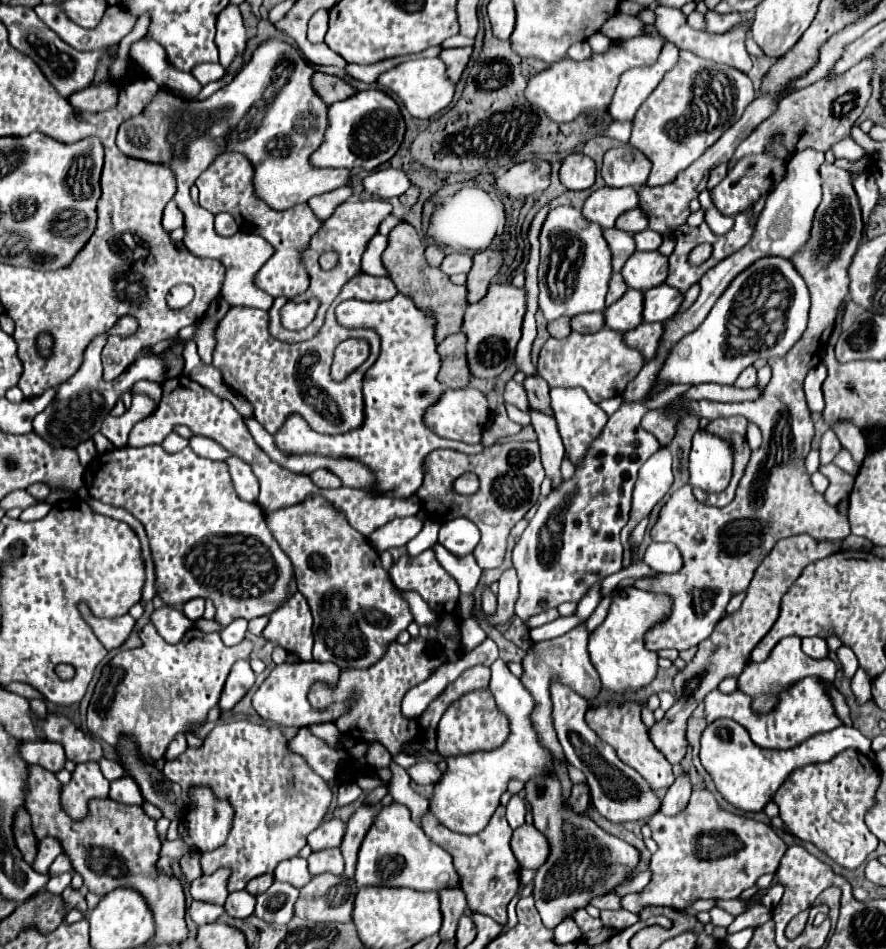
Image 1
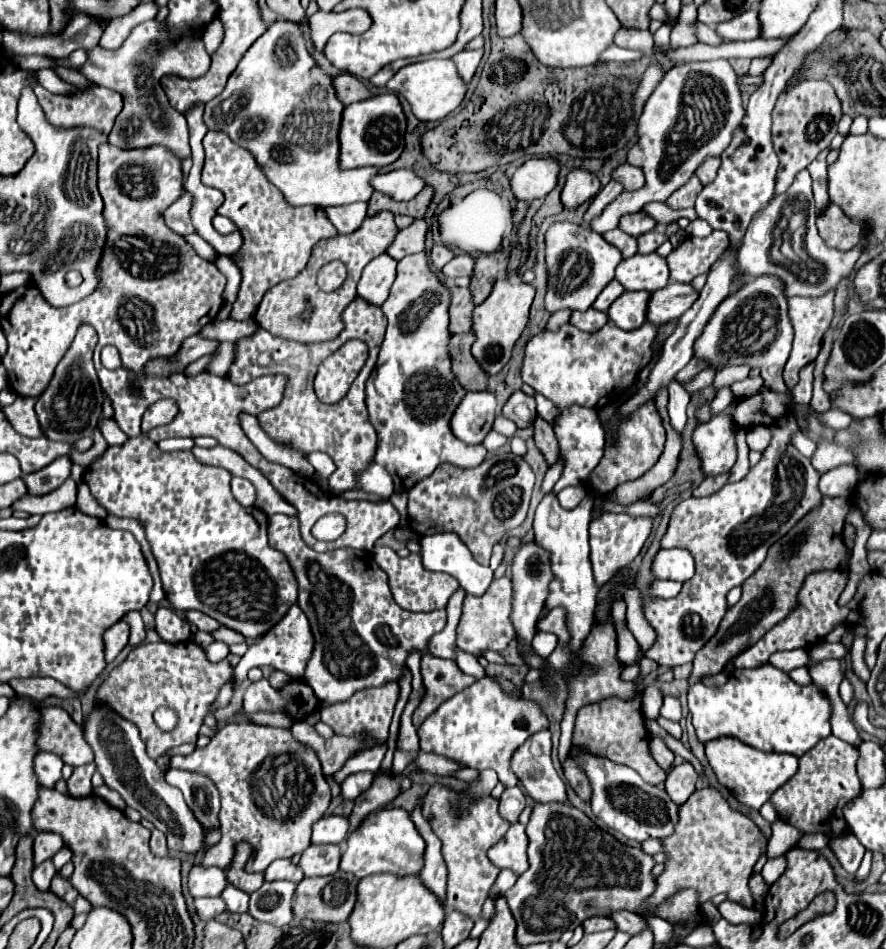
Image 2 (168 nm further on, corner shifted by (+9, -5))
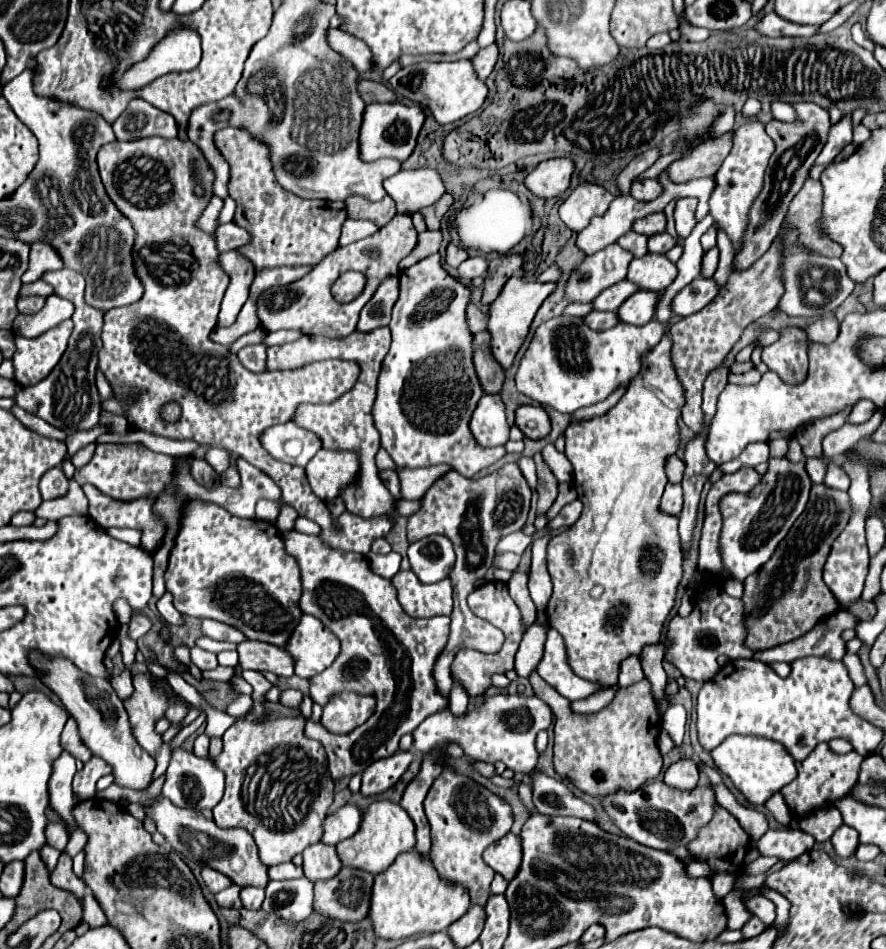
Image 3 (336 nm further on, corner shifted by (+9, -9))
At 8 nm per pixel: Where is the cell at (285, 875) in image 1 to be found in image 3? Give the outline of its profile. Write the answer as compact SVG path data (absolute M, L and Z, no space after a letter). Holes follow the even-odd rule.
M280 863L280 865L270 867L268 875L270 879L296 879L304 873L302 873L302 867L296 867L294 863Z

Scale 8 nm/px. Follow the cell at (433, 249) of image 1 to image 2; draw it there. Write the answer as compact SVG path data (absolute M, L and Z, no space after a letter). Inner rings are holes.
M434 245L432 251L430 251L430 261L432 261L436 271L440 271L452 257L454 257L454 253L444 245Z

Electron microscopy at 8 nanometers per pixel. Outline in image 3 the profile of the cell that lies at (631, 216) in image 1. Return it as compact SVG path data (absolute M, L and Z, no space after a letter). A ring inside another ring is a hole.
M658 211L658 213L650 213L650 215L646 215L646 217L642 217L642 219L638 219L636 223L634 223L634 227L632 227L632 231L636 231L636 233L644 233L644 235L656 235L656 233L662 233L666 229L666 215L662 213L662 211Z

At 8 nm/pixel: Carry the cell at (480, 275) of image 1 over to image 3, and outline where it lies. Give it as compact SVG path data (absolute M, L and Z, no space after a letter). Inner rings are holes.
M508 253L508 255L500 255L496 259L490 261L488 267L488 275L484 281L484 293L482 293L482 303L490 305L502 291L504 283L512 277L512 273L522 267L522 255L518 253Z

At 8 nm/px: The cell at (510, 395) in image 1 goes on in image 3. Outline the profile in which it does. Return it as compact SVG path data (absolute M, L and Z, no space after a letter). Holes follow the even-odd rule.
M522 405L516 411L516 425L530 439L544 439L550 435L550 417L542 407Z

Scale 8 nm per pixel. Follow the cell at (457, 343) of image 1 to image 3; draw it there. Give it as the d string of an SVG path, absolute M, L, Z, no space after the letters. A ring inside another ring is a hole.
M480 331L478 335L474 335L474 363L476 363L476 371L480 375L480 383L484 387L486 393L500 393L502 383L504 383L504 369L498 363L498 389L496 389L496 379L494 379L494 367L496 367L496 359L492 355L490 349L490 333L488 331ZM482 341L482 345L480 345Z

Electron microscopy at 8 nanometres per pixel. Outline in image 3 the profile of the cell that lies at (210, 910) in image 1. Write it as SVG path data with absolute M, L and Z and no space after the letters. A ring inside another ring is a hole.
M232 883L228 889L216 893L216 901L220 907L234 907L234 909L242 909L242 901L240 901L240 891L242 887Z

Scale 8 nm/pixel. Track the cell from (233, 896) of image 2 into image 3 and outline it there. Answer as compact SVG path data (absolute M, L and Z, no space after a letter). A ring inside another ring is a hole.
M244 887L242 889L242 903L246 909L260 909L262 901L264 901L262 887Z

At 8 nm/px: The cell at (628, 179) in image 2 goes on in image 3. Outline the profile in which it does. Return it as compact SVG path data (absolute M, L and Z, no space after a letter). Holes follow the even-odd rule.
M648 179L648 181L636 181L632 185L632 195L638 201L652 201L656 197L660 197L664 193L664 187L656 181L656 179Z

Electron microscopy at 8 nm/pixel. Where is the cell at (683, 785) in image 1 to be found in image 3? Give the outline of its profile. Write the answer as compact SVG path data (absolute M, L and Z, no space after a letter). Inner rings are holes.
M680 759L664 771L664 781L672 787L696 787L698 785L698 765L692 759Z

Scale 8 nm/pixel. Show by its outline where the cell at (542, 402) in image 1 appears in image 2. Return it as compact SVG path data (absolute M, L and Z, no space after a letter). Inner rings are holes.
M538 415L532 427L534 427L534 441L538 449L544 453L548 465L554 465L556 463L556 435L552 435L552 425Z

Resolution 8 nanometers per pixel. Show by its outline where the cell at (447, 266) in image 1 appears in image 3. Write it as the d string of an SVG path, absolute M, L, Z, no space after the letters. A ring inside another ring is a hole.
M472 255L470 259L466 259L460 267L458 267L458 277L462 281L468 281L468 279L474 279L474 277L480 277L484 275L488 269L488 259L482 257L482 255Z

